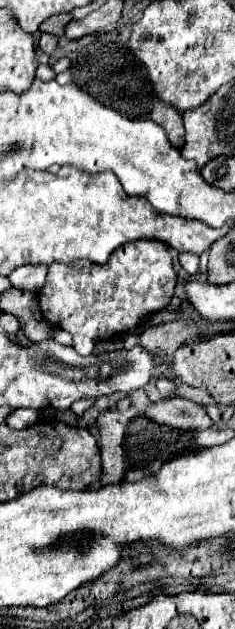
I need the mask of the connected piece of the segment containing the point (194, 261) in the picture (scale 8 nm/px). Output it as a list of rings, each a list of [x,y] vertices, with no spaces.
[[[181,253],[179,255],[179,263],[181,263],[181,267],[189,275],[195,275],[197,273],[197,265],[199,265],[199,257],[197,255],[191,255],[191,253]]]

